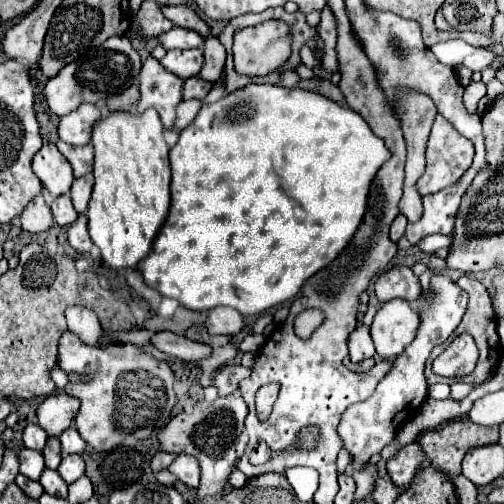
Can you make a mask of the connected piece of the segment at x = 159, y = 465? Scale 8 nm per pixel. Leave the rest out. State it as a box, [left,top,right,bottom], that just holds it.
[152,452,176,472]

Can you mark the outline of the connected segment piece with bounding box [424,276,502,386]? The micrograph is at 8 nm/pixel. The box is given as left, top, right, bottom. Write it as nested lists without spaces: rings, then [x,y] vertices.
[[[462,276],[458,284],[462,286],[462,290],[464,290],[464,292],[468,292],[468,294],[470,294],[468,310],[466,310],[466,316],[462,318],[460,326],[456,328],[456,332],[453,332],[446,342],[436,346],[432,350],[430,357],[425,364],[424,370],[429,386],[436,383],[449,384],[449,378],[436,376],[436,374],[432,372],[432,362],[438,354],[441,354],[450,345],[456,336],[463,332],[472,334],[472,336],[474,336],[474,340],[476,340],[476,346],[480,348],[480,360],[478,360],[478,366],[474,368],[474,372],[472,372],[472,374],[468,374],[468,376],[464,376],[464,378],[462,378],[464,382],[470,382],[470,384],[482,384],[484,380],[488,380],[488,378],[490,378],[490,374],[492,374],[492,370],[494,370],[494,366],[496,366],[496,362],[498,362],[498,360],[500,360],[500,356],[502,356],[502,350],[500,350],[500,338],[498,338],[498,334],[496,334],[496,316],[494,316],[494,308],[492,308],[492,298],[490,298],[490,294],[488,294],[486,286],[484,286],[482,282],[478,282],[478,280],[474,280],[474,278],[470,278],[470,276]]]

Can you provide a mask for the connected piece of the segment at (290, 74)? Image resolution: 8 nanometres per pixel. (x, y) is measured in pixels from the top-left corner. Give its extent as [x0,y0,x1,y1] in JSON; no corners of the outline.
[280,69,300,88]

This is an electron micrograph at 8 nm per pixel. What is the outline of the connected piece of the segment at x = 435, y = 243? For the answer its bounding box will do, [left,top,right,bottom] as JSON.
[420,234,452,254]

